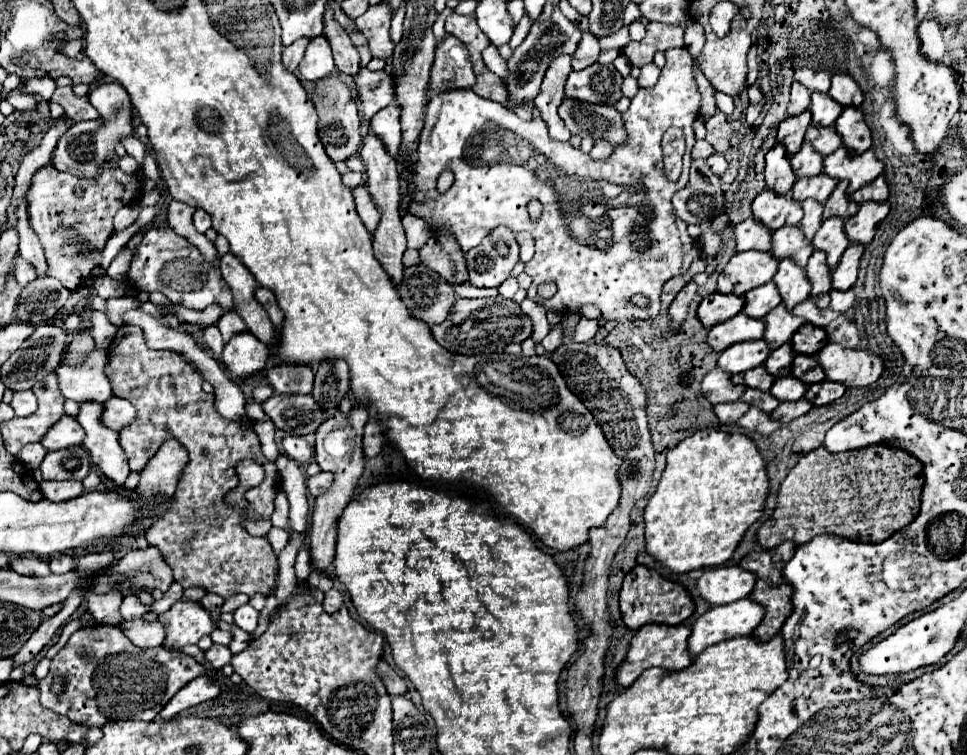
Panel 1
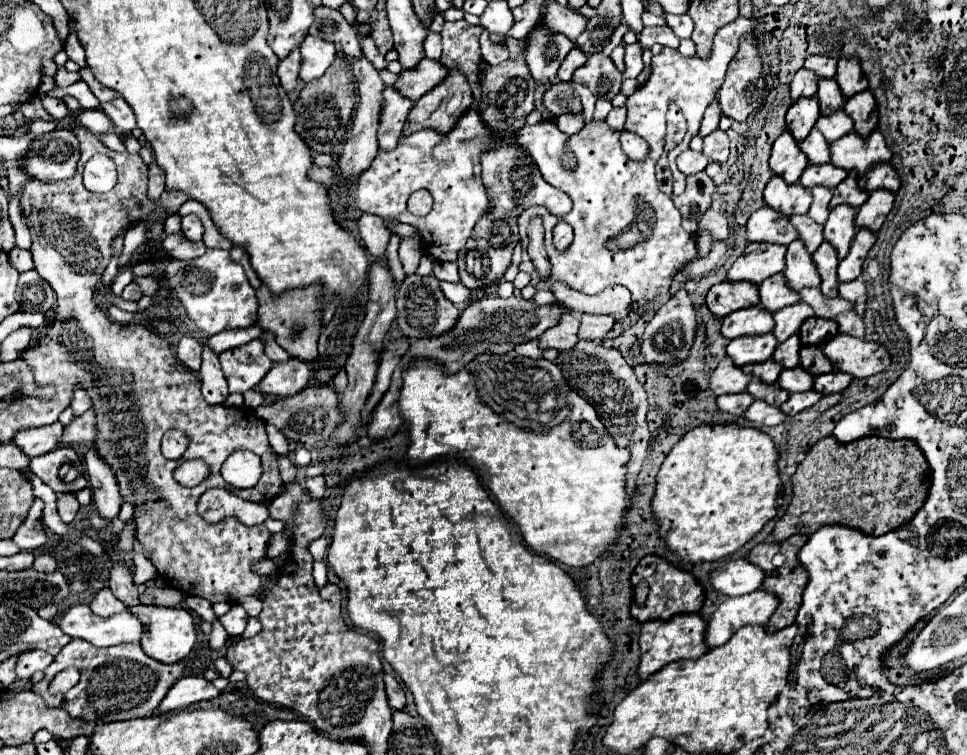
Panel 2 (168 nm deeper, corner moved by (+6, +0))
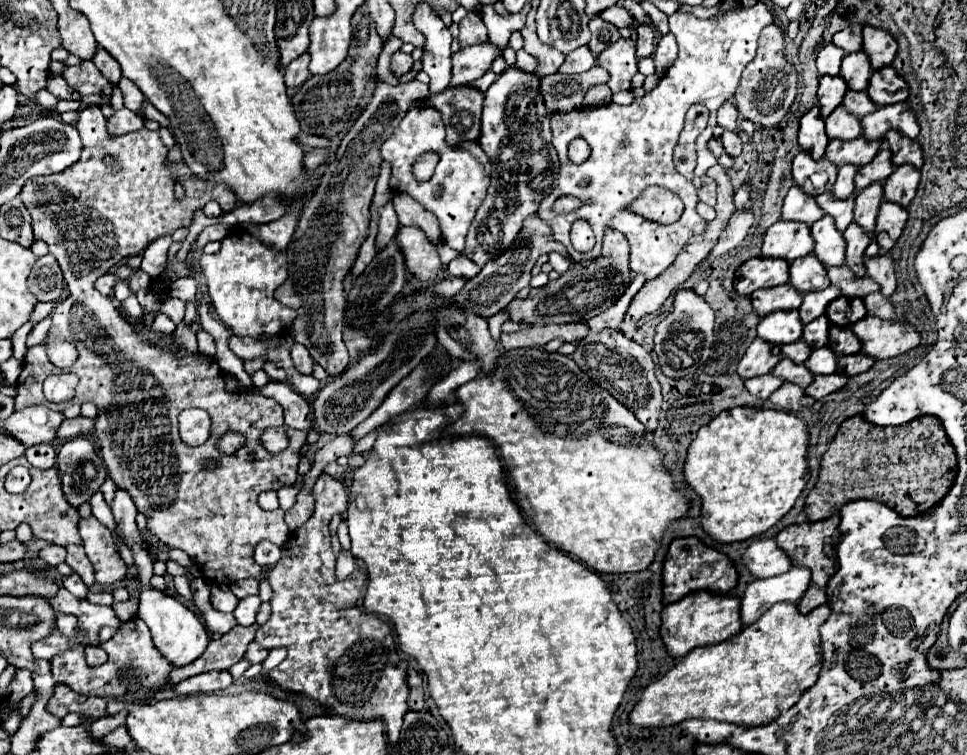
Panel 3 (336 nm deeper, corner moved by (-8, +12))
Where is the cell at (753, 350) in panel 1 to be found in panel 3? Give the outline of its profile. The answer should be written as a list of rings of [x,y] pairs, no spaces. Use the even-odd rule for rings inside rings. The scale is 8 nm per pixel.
[[[796,309],[790,311],[774,311],[766,315],[758,323],[758,337],[766,339],[772,345],[794,343],[794,339],[802,337],[802,319]]]

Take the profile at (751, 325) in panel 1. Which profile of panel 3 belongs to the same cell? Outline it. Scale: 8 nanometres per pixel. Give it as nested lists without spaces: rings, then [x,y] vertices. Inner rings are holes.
[[[784,283],[770,289],[758,289],[750,295],[750,299],[760,315],[768,315],[778,309],[798,309],[802,303],[802,293]]]

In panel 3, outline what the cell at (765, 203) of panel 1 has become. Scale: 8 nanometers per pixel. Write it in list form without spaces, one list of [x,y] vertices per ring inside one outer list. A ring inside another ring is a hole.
[[[800,151],[796,157],[794,157],[794,163],[792,163],[792,177],[794,177],[794,183],[798,183],[800,187],[804,187],[806,193],[810,195],[818,195],[822,193],[824,189],[816,189],[810,181],[810,175],[812,173],[818,173],[818,171],[826,171],[828,173],[828,189],[834,185],[836,181],[836,175],[838,175],[838,167],[828,161],[826,157],[822,157],[820,161],[814,161],[812,155],[808,151]]]

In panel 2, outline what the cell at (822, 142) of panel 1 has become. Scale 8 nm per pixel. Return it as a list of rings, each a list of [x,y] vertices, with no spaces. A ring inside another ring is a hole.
[[[840,109],[828,117],[820,117],[814,127],[824,135],[828,143],[834,143],[852,131],[852,121],[848,121],[848,115],[842,115],[842,109]]]

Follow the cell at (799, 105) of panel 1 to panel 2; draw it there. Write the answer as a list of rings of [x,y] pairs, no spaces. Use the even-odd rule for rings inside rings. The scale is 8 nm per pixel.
[[[800,69],[794,75],[792,83],[790,83],[790,97],[792,97],[792,101],[798,101],[802,97],[814,97],[816,95],[816,83],[818,83],[816,75],[810,75],[810,71]]]

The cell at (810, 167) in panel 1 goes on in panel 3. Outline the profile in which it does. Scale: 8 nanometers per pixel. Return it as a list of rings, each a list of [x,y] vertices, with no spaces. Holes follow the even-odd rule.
[[[840,105],[834,113],[830,113],[830,117],[826,119],[826,133],[830,139],[842,139],[842,141],[850,141],[862,135],[862,125],[858,121],[858,117],[850,115],[844,105]]]

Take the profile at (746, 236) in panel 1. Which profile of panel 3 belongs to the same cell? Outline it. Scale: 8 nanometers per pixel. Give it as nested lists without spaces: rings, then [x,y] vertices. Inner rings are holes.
[[[792,185],[792,189],[788,191],[788,195],[784,199],[782,219],[784,221],[804,221],[804,223],[812,225],[822,217],[824,217],[824,211],[816,203],[816,197],[804,193],[800,185]]]

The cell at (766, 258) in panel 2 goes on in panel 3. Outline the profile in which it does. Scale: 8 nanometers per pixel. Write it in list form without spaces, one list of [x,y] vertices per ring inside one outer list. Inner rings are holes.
[[[778,221],[764,235],[762,257],[778,257],[794,261],[814,251],[810,225],[798,221]]]

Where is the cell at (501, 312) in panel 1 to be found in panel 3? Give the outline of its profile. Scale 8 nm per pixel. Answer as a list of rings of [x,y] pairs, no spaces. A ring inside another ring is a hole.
[[[610,231],[612,235],[612,255],[598,259],[586,259],[582,263],[572,263],[572,267],[556,281],[550,281],[546,287],[532,289],[528,299],[514,299],[510,303],[510,319],[524,321],[528,325],[548,325],[548,323],[584,323],[590,317],[598,315],[612,307],[618,297],[632,283],[630,271],[630,245],[622,233]]]

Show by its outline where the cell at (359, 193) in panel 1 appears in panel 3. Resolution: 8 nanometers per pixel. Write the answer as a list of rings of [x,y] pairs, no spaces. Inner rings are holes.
[[[400,227],[394,237],[402,243],[402,253],[406,255],[408,271],[420,281],[440,281],[442,279],[442,263],[436,253],[436,245],[418,231],[418,227]]]

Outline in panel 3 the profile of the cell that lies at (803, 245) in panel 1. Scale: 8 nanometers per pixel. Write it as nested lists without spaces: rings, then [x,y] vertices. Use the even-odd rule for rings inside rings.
[[[824,191],[822,195],[816,195],[816,201],[824,209],[824,213],[834,217],[838,231],[844,231],[852,223],[852,219],[854,219],[854,199],[856,199],[856,195],[850,195],[848,199],[836,199],[832,195],[832,191]]]

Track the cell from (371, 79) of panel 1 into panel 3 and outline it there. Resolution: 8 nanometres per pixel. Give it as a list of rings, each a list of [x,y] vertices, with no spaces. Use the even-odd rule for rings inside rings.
[[[482,43],[482,45],[472,45],[456,51],[452,55],[454,71],[452,71],[452,85],[454,87],[464,87],[470,81],[482,77],[486,71],[490,71],[492,61],[502,55],[502,49],[496,47],[494,43]]]

